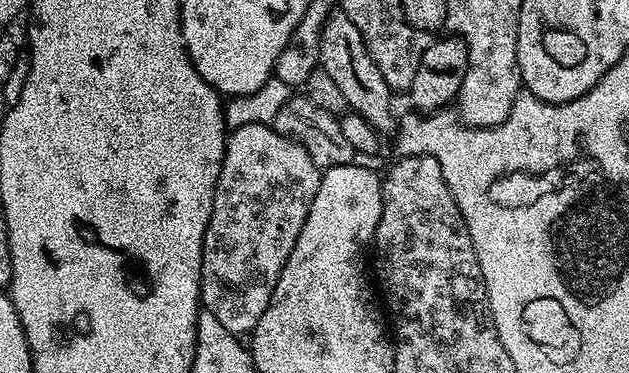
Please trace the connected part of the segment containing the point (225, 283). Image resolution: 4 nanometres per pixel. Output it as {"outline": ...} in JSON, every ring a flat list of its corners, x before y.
{"outline":[[268,124,239,126,228,133,225,142,225,157,221,163,221,173,215,186,215,202,211,210,211,218,207,222,205,241,203,242,203,258,201,259,201,304,204,311,215,314,216,320,227,330,231,330,235,334,242,334,241,332,245,332,245,334,252,333,253,327,259,322,259,318,263,318,263,310,267,310,267,306,271,302,275,282,279,278,291,250,295,250,299,230,303,230,303,222,307,222,307,214,311,214,311,202,319,199,321,174,322,169,317,167,317,163,307,154,307,150,302,144,298,144,290,136,279,134]]}

